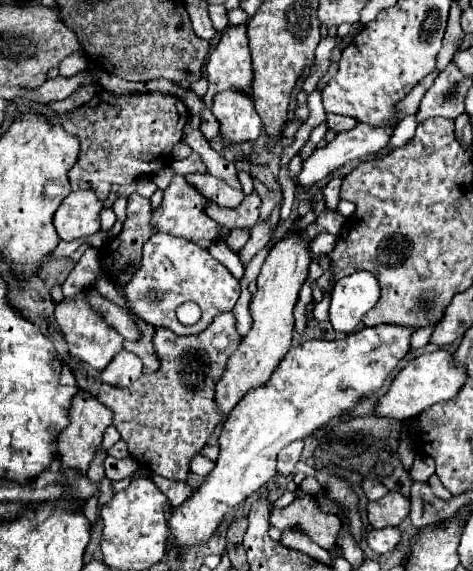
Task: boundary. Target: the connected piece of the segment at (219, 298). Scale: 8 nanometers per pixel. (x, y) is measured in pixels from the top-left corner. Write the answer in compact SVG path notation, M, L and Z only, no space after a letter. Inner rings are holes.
M157 232L143 246L141 268L133 274L133 280L125 284L123 298L127 308L145 324L153 328L169 328L177 336L189 336L203 332L219 312L229 312L235 306L239 298L239 282L221 262L209 254L207 248ZM187 300L195 302L203 312L195 326L183 326L175 316L175 308Z

